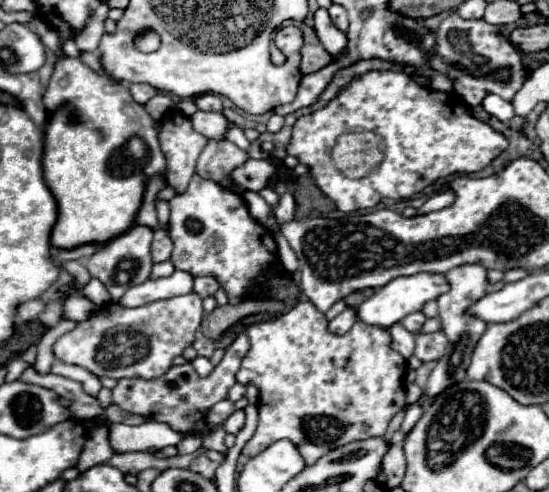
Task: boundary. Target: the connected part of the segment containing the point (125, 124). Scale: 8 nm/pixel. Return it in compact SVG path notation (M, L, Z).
M62 57L56 63L54 75L50 79L50 85L44 95L44 107L50 113L50 121L46 125L46 141L44 141L44 157L42 157L42 167L44 167L44 179L48 189L52 191L56 203L58 203L58 219L52 227L52 245L58 249L74 249L86 243L106 243L114 237L120 237L126 233L134 221L136 213L142 205L142 191L146 189L146 171L140 169L130 177L120 175L118 169L110 165L114 151L124 147L134 135L140 137L148 151L148 163L146 169L154 169L154 173L164 169L164 157L160 153L160 143L158 143L158 133L154 129L154 119L148 115L144 105L138 105L128 87L116 81L110 81L108 77L102 77L88 69L82 61L74 57Z

